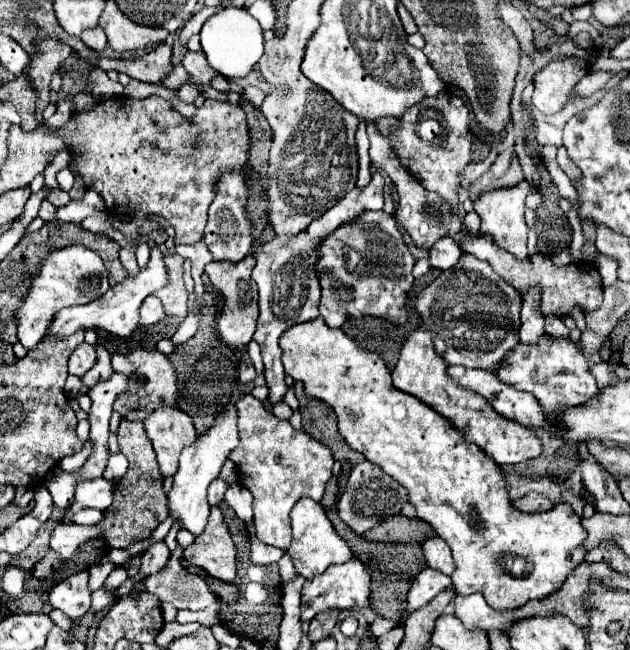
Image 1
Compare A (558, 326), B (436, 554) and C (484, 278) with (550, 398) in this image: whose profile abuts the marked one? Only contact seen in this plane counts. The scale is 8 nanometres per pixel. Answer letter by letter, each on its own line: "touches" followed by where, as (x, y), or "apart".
A: touches (556, 337)
B: apart
C: touches (507, 357)

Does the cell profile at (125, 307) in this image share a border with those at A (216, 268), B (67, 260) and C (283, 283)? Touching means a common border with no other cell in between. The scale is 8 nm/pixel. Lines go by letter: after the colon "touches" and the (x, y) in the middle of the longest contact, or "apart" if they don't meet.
A: apart
B: touches (74, 305)
C: apart

